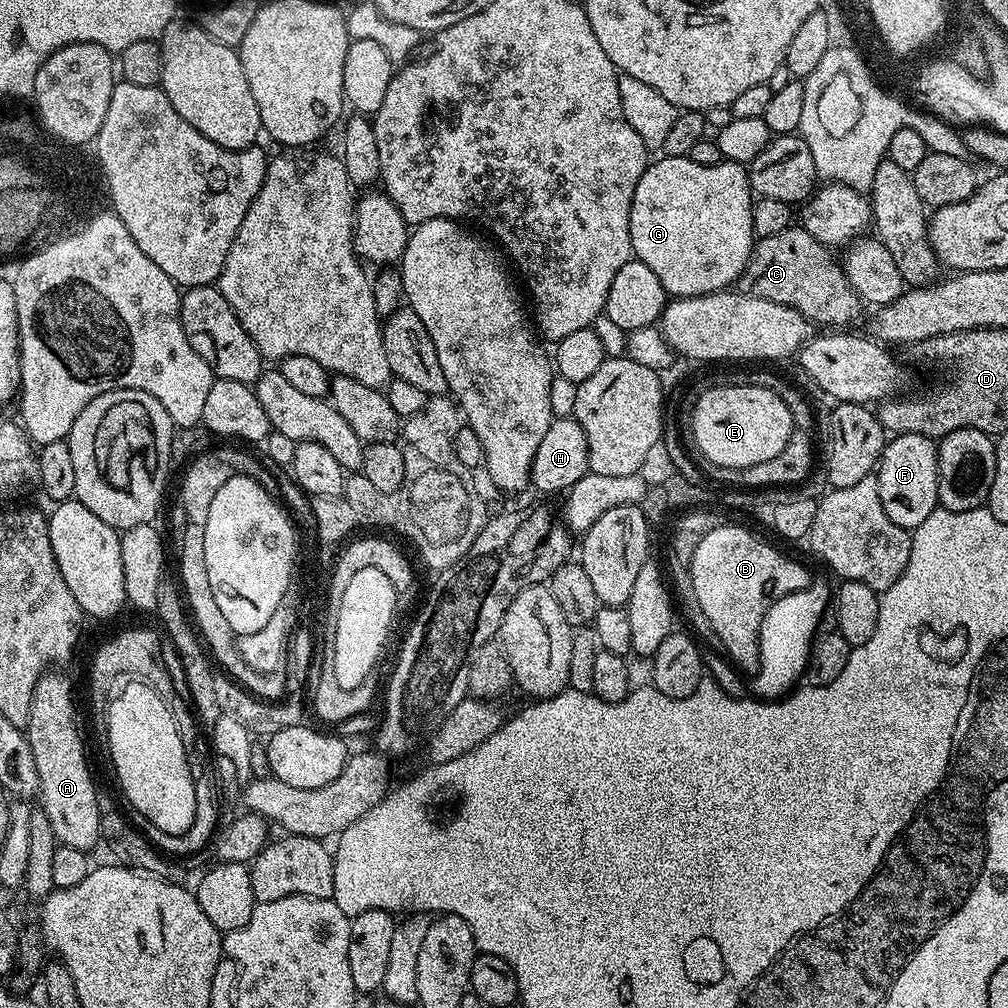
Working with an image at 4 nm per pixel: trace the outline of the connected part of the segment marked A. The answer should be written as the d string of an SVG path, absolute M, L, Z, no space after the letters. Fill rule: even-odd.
M60 670L45 671L38 678L30 700L26 735L32 747L34 762L38 766L38 804L49 819L57 841L74 846L74 850L92 850L102 840L98 789L88 769L88 756L84 753L84 740L80 737L80 724L76 721L72 684Z

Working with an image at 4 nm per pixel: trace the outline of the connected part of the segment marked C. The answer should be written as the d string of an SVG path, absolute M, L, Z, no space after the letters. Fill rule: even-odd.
M793 226L781 230L779 234L770 234L770 238L759 238L752 245L752 253L742 270L738 281L739 291L754 298L766 298L770 302L778 302L782 306L790 306L798 310L813 325L825 324L828 330L844 330L860 316L862 301L859 294L850 286L841 263L831 256L829 249L818 238L809 234L803 226Z

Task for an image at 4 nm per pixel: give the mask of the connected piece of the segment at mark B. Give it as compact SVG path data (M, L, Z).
M724 522L719 528L710 530L710 534L702 538L702 542L698 542L698 550L694 550L690 571L696 604L700 607L701 614L708 619L713 634L720 639L725 654L742 671L754 674L759 668L759 634L766 612L784 595L807 587L810 581L807 570L798 561L783 556L776 548L771 548L766 541L751 536L746 529Z

